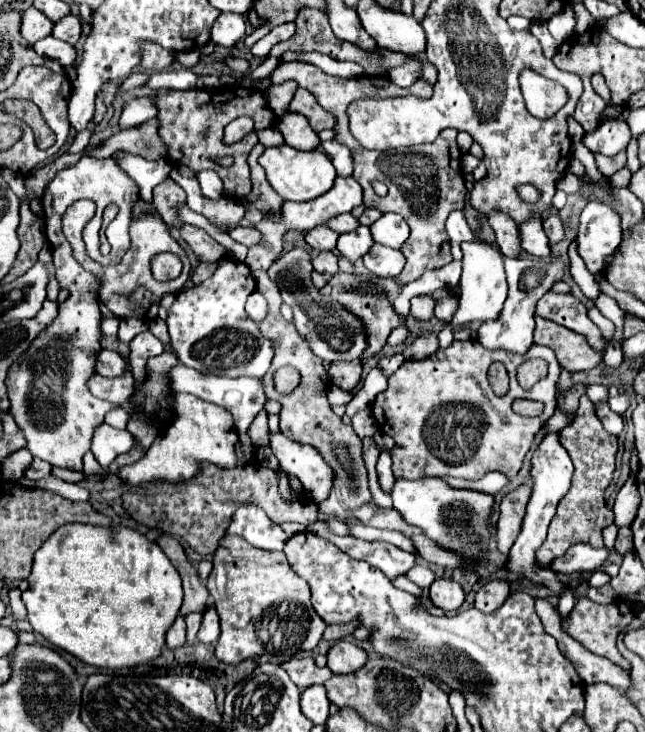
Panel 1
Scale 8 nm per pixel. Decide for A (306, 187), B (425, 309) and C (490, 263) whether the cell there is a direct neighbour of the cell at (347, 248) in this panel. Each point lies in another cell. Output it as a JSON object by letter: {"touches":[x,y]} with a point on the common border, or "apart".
{"A":"apart","B":"apart","C":"apart"}

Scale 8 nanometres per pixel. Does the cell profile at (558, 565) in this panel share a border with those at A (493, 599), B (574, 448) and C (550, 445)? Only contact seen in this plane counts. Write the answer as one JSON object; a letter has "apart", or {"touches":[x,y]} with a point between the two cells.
{"A":"apart","B":{"touches":[573,546]},"C":{"touches":[552,570]}}

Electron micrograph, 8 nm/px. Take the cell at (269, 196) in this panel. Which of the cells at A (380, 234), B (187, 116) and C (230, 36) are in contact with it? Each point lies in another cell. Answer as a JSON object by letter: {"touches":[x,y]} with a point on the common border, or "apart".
{"A":"apart","B":{"touches":[250,171]},"C":"apart"}

